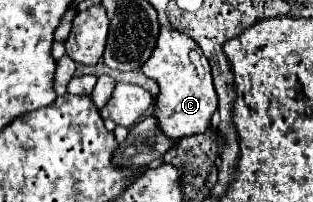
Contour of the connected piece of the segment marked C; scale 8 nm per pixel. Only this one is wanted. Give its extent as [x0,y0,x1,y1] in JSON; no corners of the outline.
[143,26,217,140]

